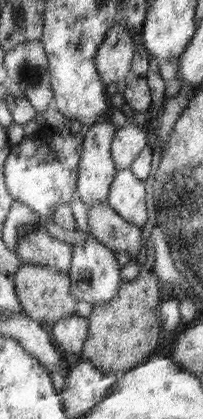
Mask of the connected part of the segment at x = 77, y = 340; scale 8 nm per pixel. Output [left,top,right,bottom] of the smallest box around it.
[50,314,89,358]

